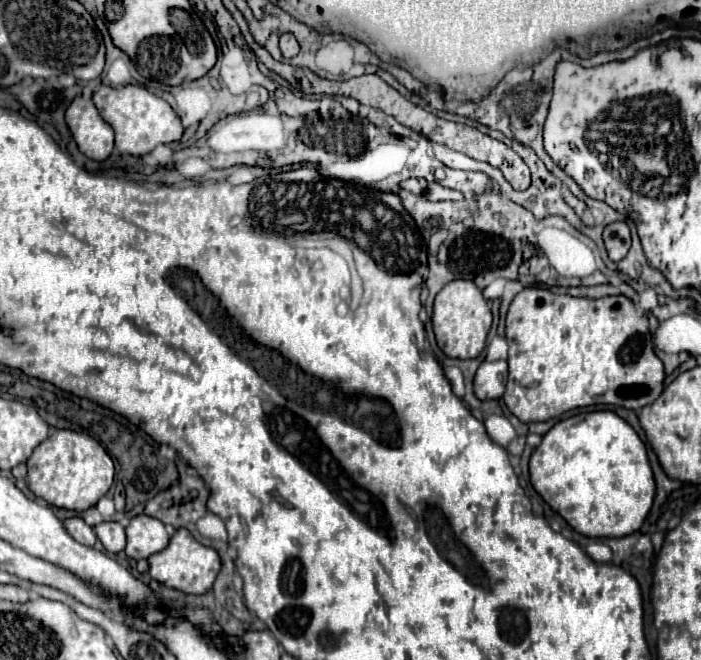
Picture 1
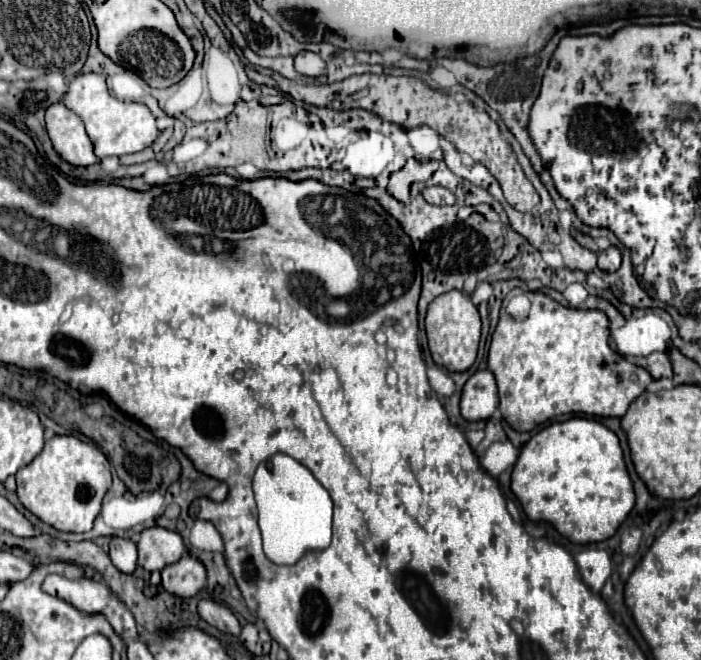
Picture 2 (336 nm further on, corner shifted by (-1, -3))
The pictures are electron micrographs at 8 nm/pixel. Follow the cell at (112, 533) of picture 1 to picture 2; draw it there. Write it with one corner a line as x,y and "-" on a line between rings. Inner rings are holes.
112,537
110,559
122,573
132,573
136,569
136,543
124,537

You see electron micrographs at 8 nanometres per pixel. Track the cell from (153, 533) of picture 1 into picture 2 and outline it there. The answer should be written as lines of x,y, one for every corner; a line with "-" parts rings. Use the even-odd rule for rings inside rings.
150,527
144,529
138,541
138,565
146,571
162,571
166,565
176,563
184,553
184,543
180,533

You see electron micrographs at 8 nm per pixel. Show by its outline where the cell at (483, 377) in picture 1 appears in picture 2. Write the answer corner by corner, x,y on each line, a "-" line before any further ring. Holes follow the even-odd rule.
476,371
462,389
460,411
468,421
490,419
498,407
498,385
492,371

